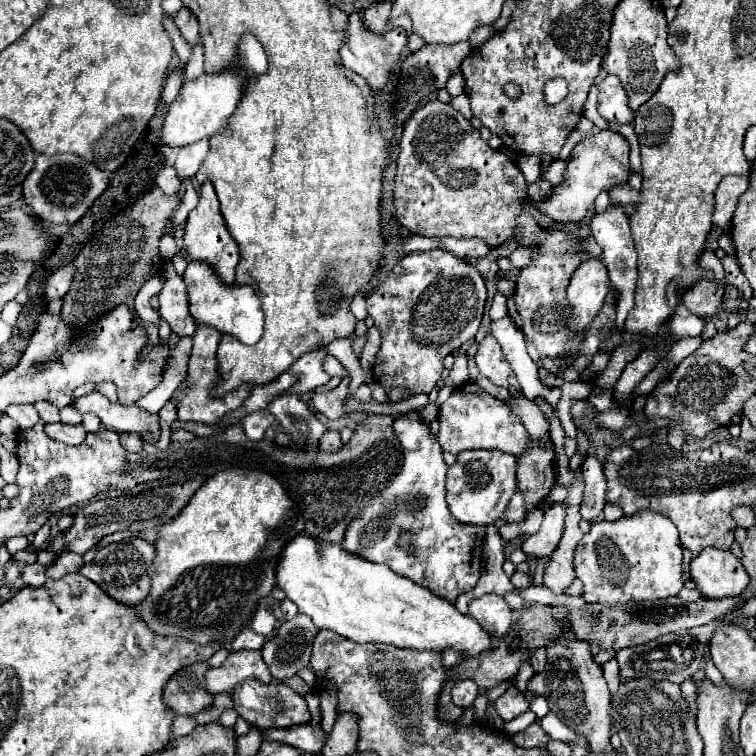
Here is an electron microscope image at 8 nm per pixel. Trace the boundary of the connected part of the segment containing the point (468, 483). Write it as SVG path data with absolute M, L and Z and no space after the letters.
M462 451L456 463L448 467L446 501L460 523L492 525L504 513L510 497L516 493L516 457L502 451Z

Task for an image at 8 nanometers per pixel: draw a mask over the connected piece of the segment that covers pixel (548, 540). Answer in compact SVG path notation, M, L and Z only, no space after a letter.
M554 503L544 513L540 531L534 535L528 535L522 543L522 551L526 553L526 557L546 557L548 559L552 555L564 531L564 517L566 517L566 509L562 503Z

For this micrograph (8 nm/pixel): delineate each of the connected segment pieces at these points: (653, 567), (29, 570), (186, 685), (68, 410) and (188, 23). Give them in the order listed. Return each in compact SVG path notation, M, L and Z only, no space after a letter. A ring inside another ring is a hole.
M648 509L614 523L594 523L576 547L574 569L576 577L584 583L584 599L588 603L600 603L602 607L668 599L676 597L684 587L678 529L668 517Z
M40 563L26 565L22 571L24 583L46 583L46 567Z
M194 663L170 677L164 687L162 701L170 711L174 711L174 715L196 715L210 707L212 693L206 691L204 683L204 673L208 669L208 663Z
M71 405L63 407L59 411L60 420L67 425L80 425L82 416Z
M180 9L178 13L174 13L174 23L178 25L182 37L194 45L200 41L200 27L198 27L198 19L188 11L188 9Z

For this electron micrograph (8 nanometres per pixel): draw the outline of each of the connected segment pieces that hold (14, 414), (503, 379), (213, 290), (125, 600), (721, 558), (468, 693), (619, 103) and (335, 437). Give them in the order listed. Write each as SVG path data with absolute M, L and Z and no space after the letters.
M10 405L6 409L6 415L12 417L20 425L20 429L28 429L40 419L34 405Z
M488 335L480 341L478 353L476 353L476 365L484 377L488 377L494 385L504 385L508 387L508 375L510 375L510 365L502 359L502 351L498 347L498 341Z
M190 261L184 271L184 281L190 297L190 313L202 325L212 325L220 333L230 333L236 339L242 339L246 345L254 345L262 337L264 313L260 309L260 299L248 285L228 285L224 283L216 271L204 261Z
M134 537L134 539L124 539L120 543L108 545L104 549L96 551L96 557L92 559L90 565L84 565L80 569L80 573L90 579L92 583L96 583L106 595L110 595L114 601L122 603L122 605L130 605L136 607L148 593L150 593L150 577L148 577L148 567L152 565L156 553L154 553L154 545Z
M706 547L690 565L692 581L708 599L738 597L750 585L750 577L740 559L730 551Z
M470 679L460 681L452 687L452 703L462 709L468 709L474 703L476 695L478 695L478 685L474 685L474 681Z
M608 75L600 85L598 95L598 113L608 123L620 123L630 125L634 121L634 111L628 105L628 95L620 85L620 79L614 75Z
M326 431L320 439L320 449L322 451L328 451L328 453L334 453L342 447L342 441L340 441L340 433L338 431Z

